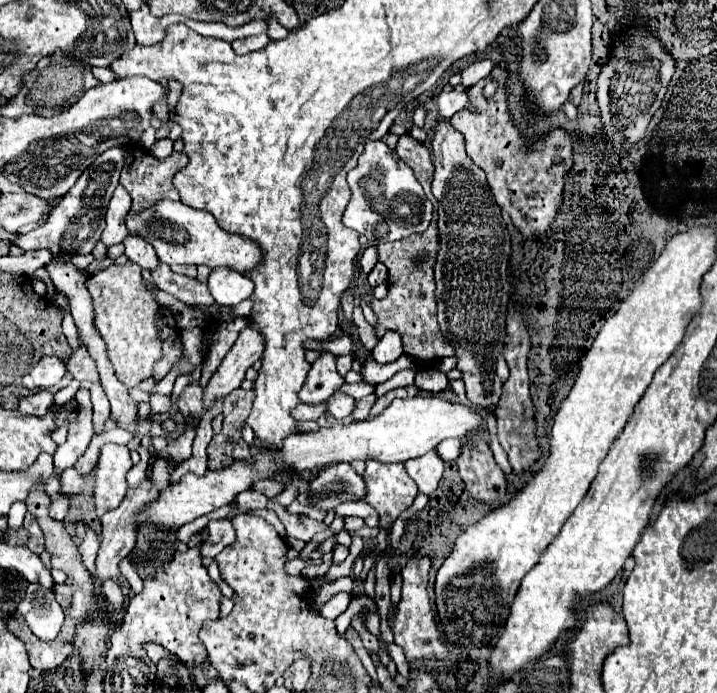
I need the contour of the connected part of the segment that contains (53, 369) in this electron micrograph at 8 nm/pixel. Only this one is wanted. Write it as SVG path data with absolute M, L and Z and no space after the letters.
M44 356L24 378L24 386L28 390L42 390L50 388L54 380L60 380L66 372L64 364L56 356Z

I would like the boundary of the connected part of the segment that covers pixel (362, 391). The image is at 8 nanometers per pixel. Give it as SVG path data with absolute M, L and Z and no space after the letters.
M344 382L338 391L344 392L354 398L359 400L368 394L371 394L375 391L375 386L367 384L365 382L360 383L346 383Z

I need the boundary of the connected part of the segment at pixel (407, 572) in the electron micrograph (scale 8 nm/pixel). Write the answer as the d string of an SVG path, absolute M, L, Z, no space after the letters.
M412 558L404 570L402 570L402 598L398 604L398 614L394 622L390 624L394 632L394 642L404 648L406 660L416 658L446 658L446 648L442 644L434 612L430 608L430 598L426 592L428 586L428 570L430 570L430 558Z

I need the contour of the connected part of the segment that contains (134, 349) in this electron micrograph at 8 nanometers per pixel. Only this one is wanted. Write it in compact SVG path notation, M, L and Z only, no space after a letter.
M130 262L124 266L108 266L96 276L90 276L86 286L94 298L94 322L106 340L114 370L128 388L136 386L142 378L152 374L152 364L162 356L158 330L154 326L154 314L160 306L142 290L142 268Z

